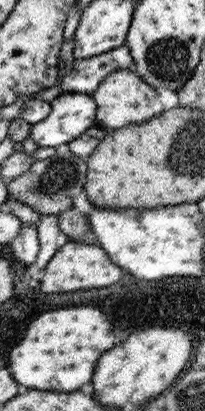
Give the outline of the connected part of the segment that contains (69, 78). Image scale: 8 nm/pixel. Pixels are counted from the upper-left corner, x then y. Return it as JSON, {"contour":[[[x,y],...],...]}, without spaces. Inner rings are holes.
{"contour":[[[126,45],[92,58],[76,58],[70,67],[66,67],[64,78],[60,81],[60,93],[91,95],[102,79],[120,68],[135,71],[134,61]]]}

